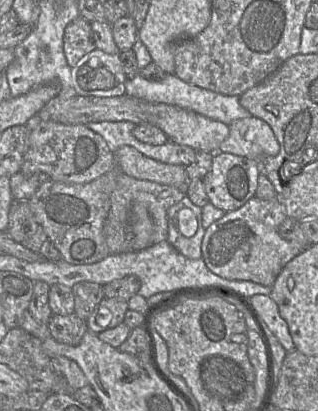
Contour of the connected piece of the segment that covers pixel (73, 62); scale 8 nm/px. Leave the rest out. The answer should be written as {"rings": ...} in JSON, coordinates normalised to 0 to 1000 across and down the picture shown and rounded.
{"rings":[[[258,39],[226,49],[204,68],[201,134],[214,158],[239,163],[302,112],[283,56]]]}

